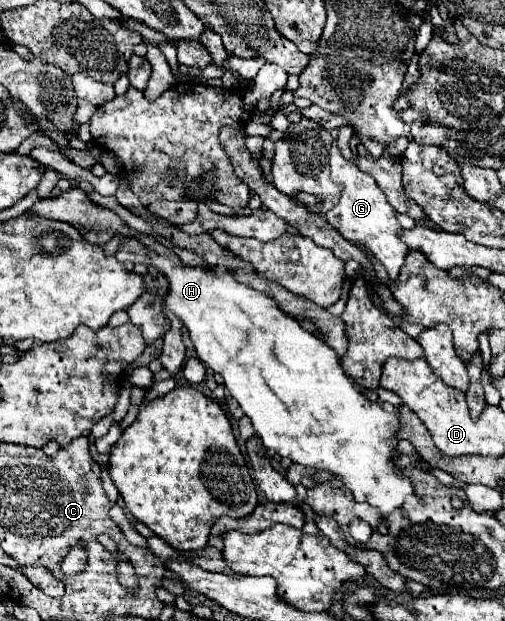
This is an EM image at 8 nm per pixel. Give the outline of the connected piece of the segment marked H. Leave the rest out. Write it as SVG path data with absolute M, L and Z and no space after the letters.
M145 249L143 255L147 255L147 257L153 261L153 265L157 265L159 269L163 269L163 273L165 273L165 277L167 277L167 281L169 281L169 293L165 295L165 307L167 307L169 311L173 311L173 313L183 321L183 325L189 329L189 335L191 335L191 341L193 341L193 345L195 345L195 349L197 349L199 361L205 363L211 371L215 371L215 373L219 373L219 375L223 377L223 383L225 383L229 395L237 399L237 403L239 403L239 407L243 409L243 413L251 419L255 433L261 437L263 445L265 445L271 453L277 453L277 455L281 455L281 457L289 457L293 463L299 463L299 465L305 465L305 467L313 467L313 469L319 469L319 471L329 471L329 473L333 473L337 479L343 481L343 485L345 485L347 489L351 489L353 499L355 499L357 503L369 503L371 507L379 509L379 513L381 513L383 517L387 517L393 509L401 507L401 505L407 501L407 497L415 493L415 487L413 487L413 483L409 481L409 477L401 475L401 473L399 473L399 467L395 465L395 457L399 455L399 451L397 451L397 443L399 443L397 431L401 429L401 427L399 427L399 425L401 425L399 409L397 409L395 405L389 405L389 403L375 403L375 401L371 403L359 389L355 389L355 383L345 375L345 371L343 371L343 367L341 367L339 355L337 355L325 341L321 341L319 337L307 333L307 331L299 325L299 321L297 321L295 317L291 317L291 315L279 311L279 307L277 307L277 305L271 301L271 297L267 297L265 293L253 291L251 287L237 283L237 281L233 279L233 273L227 273L227 275L221 275L221 277L219 277L219 275L215 275L211 269L187 267L187 265L181 265L181 263L175 265L173 261L169 261L169 259L165 259L165 257L161 257L161 255L149 251L149 249Z

